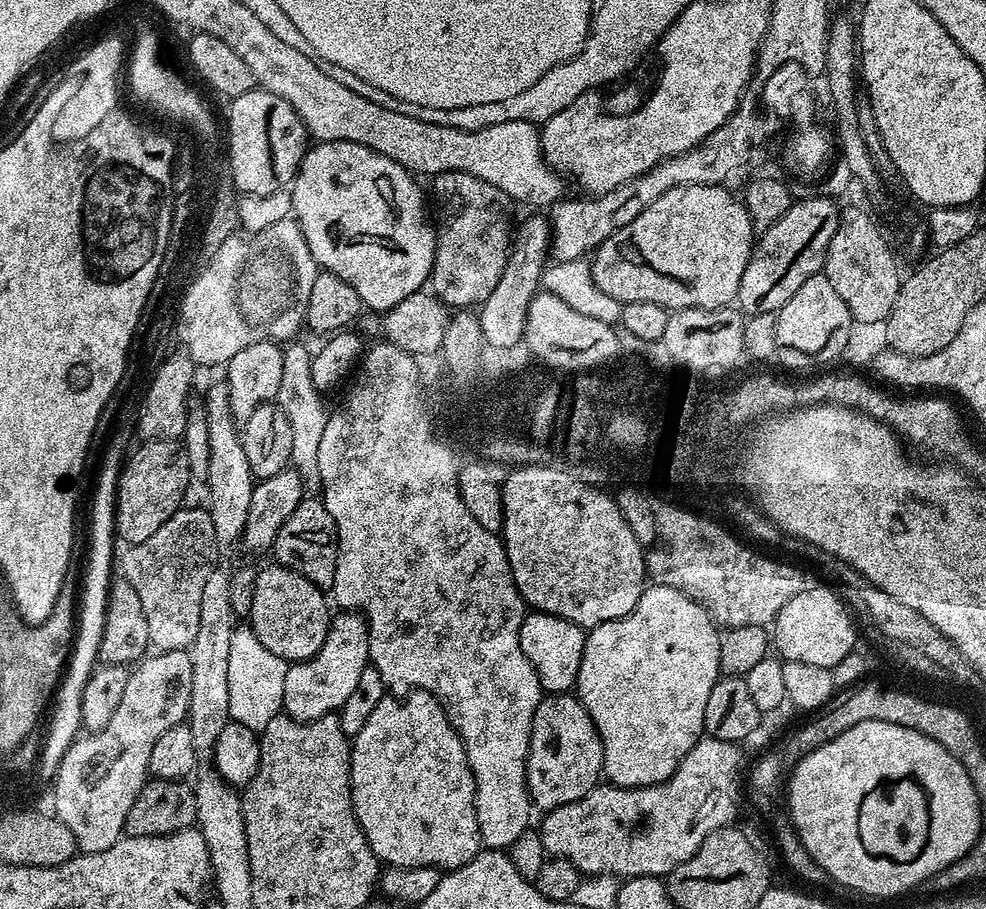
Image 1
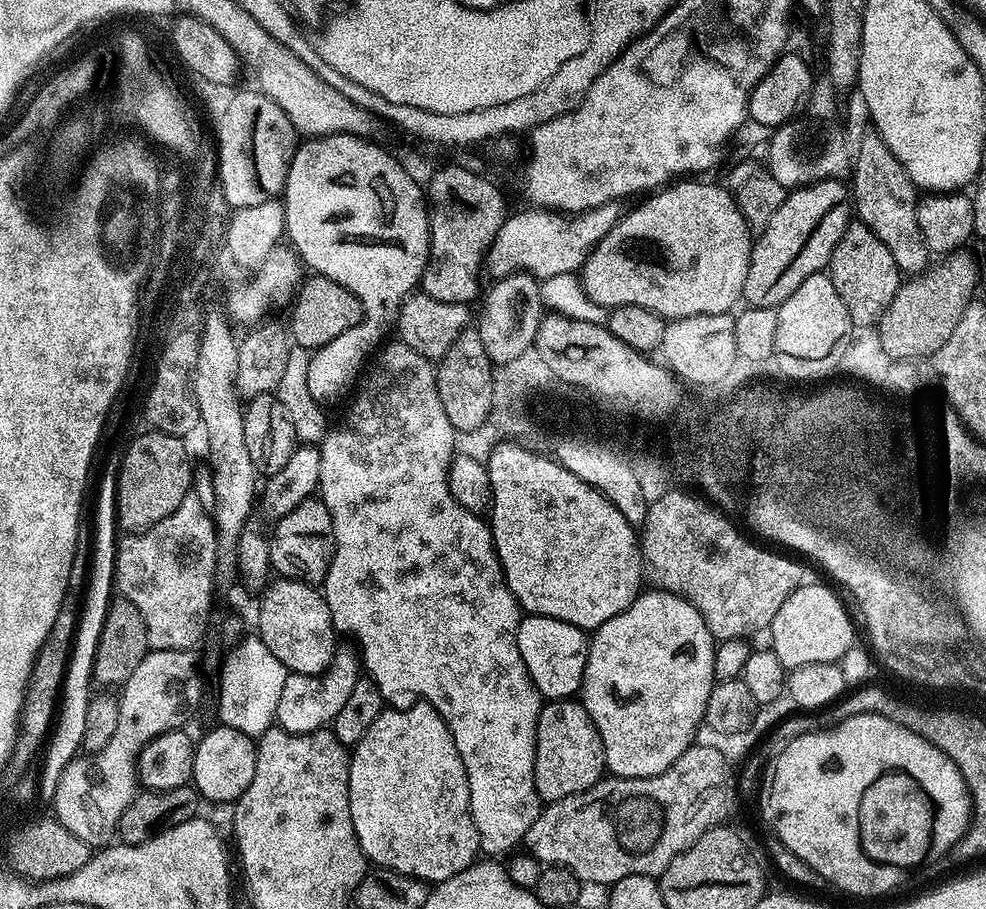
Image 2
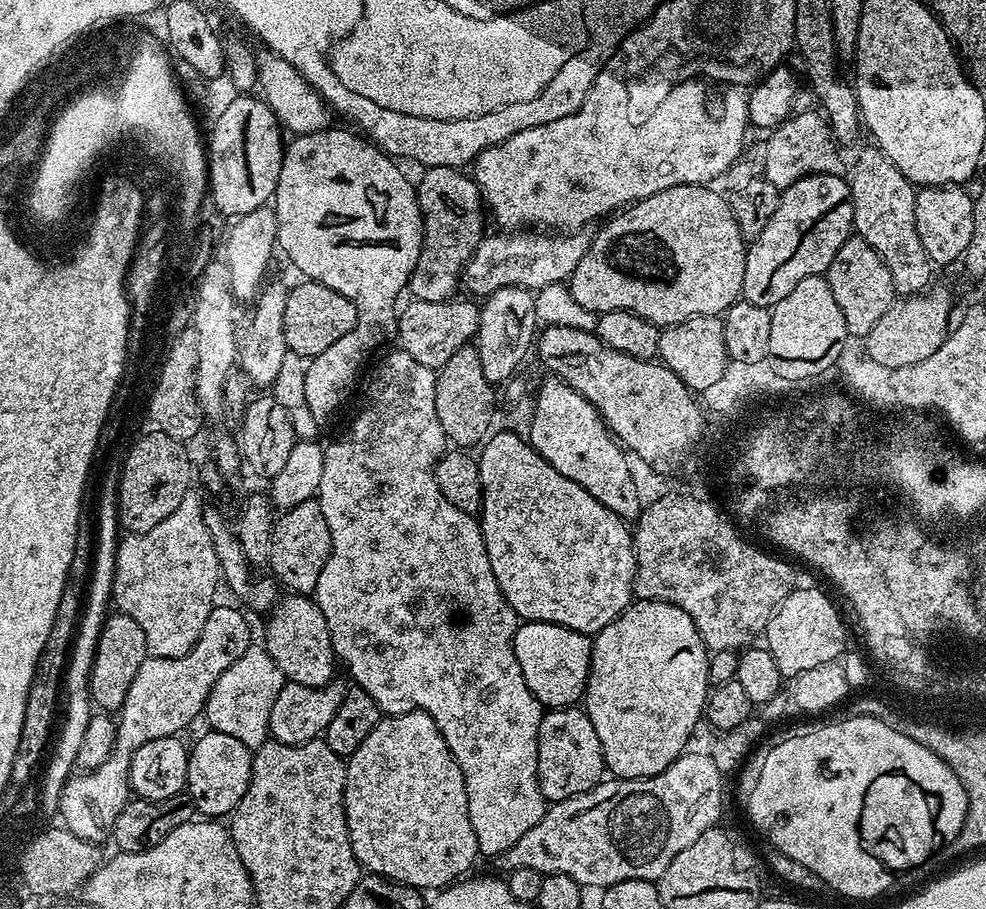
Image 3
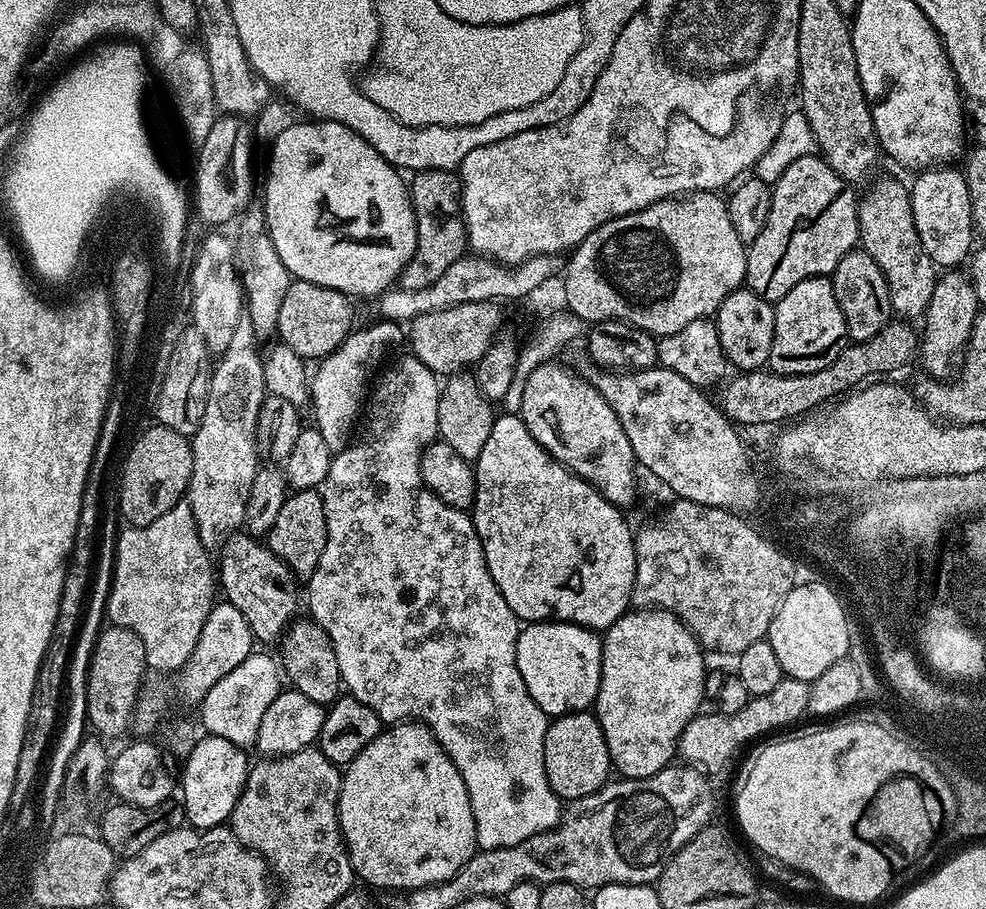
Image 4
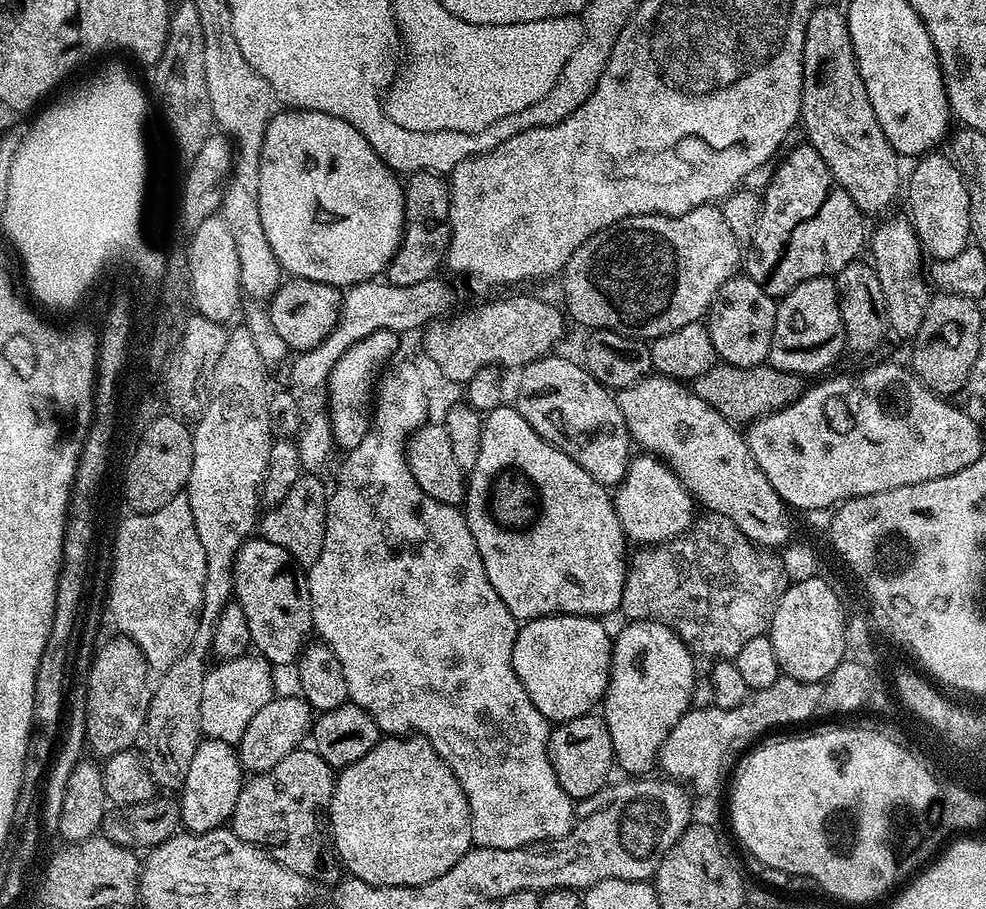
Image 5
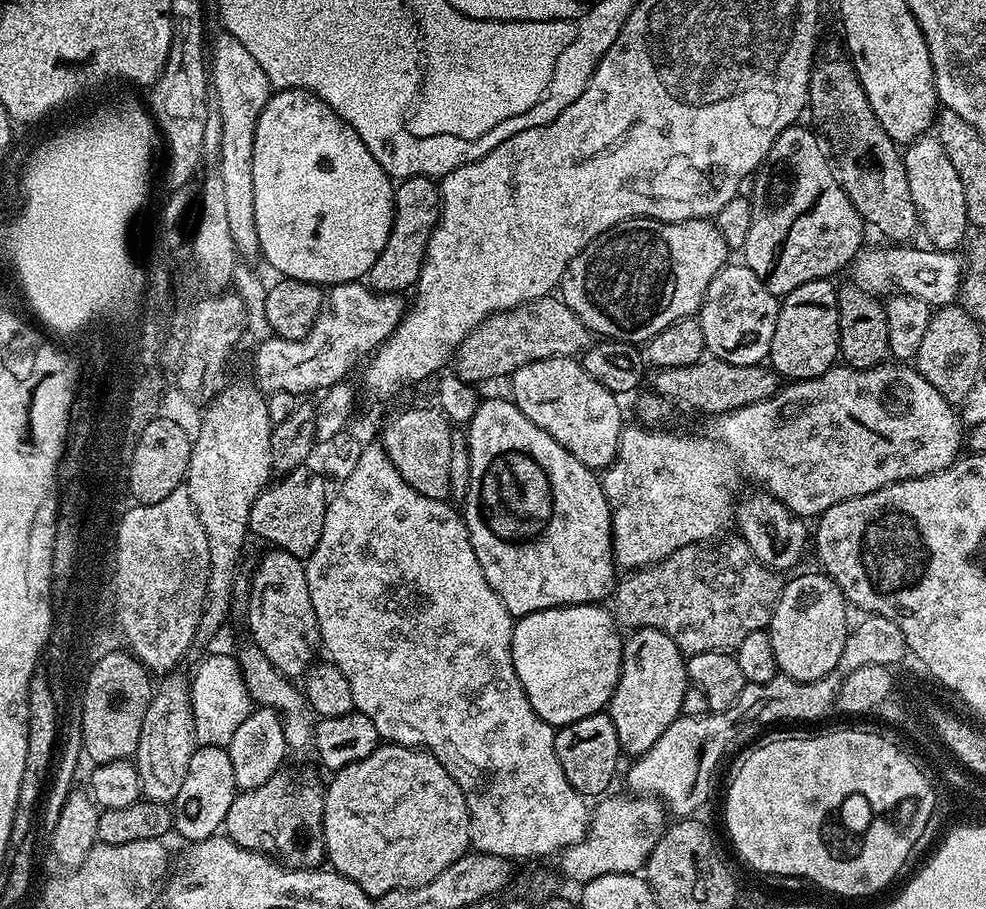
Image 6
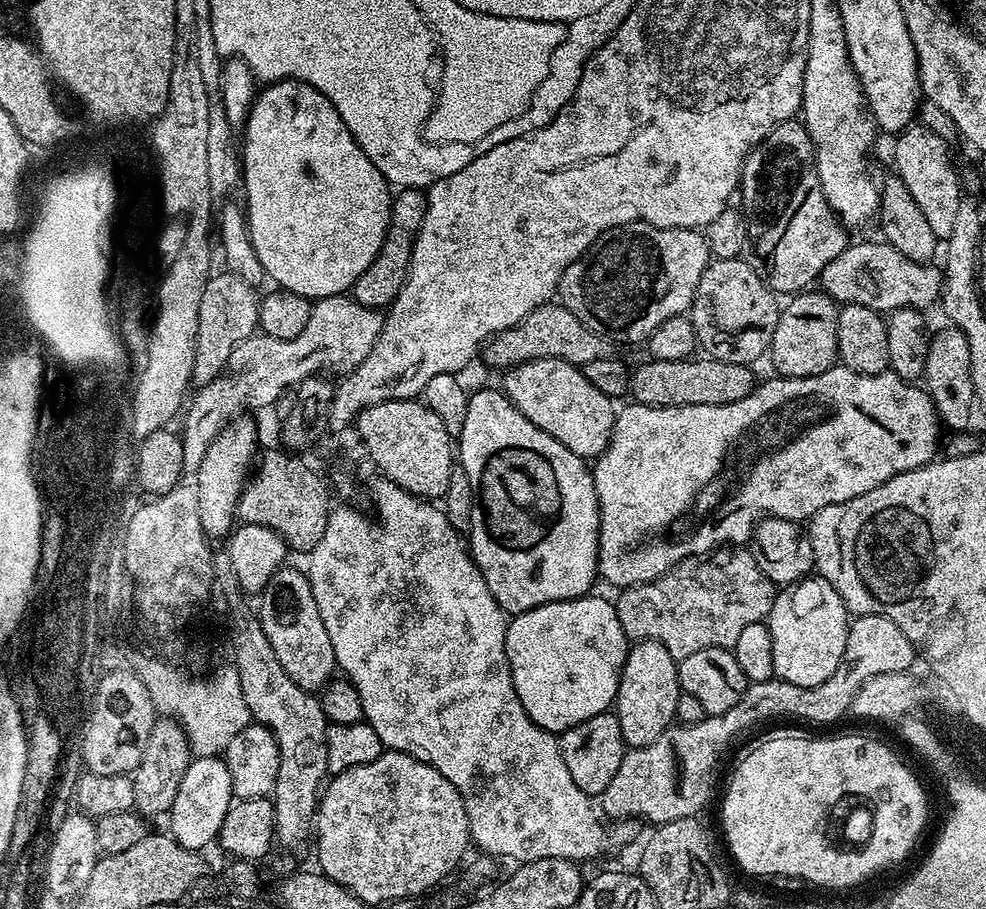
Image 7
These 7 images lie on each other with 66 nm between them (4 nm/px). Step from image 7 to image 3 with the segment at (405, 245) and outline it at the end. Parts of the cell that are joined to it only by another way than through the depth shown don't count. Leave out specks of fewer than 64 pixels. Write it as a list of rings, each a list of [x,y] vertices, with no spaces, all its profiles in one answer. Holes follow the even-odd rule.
[[[434,166],[421,171],[415,185],[420,213],[424,219],[424,241],[418,266],[408,279],[407,291],[422,302],[442,302],[457,295],[464,268],[486,235],[486,201],[482,189],[467,171],[450,166]]]

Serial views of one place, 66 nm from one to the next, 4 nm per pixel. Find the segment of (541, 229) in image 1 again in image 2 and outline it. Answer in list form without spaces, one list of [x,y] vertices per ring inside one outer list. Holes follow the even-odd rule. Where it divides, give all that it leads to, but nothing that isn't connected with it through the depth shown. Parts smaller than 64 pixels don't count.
[[[514,272],[510,276],[499,277],[492,289],[482,296],[484,305],[480,308],[478,333],[485,353],[493,365],[500,365],[518,357],[533,342],[542,319],[540,302],[540,281],[527,272]]]

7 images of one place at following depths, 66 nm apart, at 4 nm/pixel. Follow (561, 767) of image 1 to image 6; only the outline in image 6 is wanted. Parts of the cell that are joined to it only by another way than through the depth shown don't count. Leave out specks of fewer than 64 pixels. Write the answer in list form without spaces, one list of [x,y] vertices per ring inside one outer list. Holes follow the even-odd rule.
[[[607,711],[578,718],[578,722],[555,729],[555,733],[554,750],[558,754],[558,762],[562,762],[562,774],[566,774],[566,782],[570,782],[570,786],[574,786],[574,790],[578,790],[585,798],[607,793],[622,759],[618,730],[614,730],[614,722],[608,717]]]

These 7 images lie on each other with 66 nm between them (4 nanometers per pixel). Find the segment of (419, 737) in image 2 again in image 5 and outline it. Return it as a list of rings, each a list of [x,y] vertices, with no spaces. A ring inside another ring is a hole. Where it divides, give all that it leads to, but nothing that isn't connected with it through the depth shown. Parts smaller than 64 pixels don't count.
[[[419,734],[385,735],[374,746],[374,750],[370,750],[370,754],[365,754],[363,758],[358,758],[358,762],[339,769],[336,785],[332,787],[332,797],[328,803],[326,828],[330,833],[331,847],[332,844],[336,847],[341,862],[348,867],[347,875],[362,882],[370,882],[374,886],[418,886],[422,882],[430,882],[430,878],[438,878],[438,874],[446,874],[446,870],[450,870],[450,866],[454,866],[454,862],[458,862],[458,858],[465,856],[469,848],[473,847],[466,794],[448,763],[437,754],[432,743]]]

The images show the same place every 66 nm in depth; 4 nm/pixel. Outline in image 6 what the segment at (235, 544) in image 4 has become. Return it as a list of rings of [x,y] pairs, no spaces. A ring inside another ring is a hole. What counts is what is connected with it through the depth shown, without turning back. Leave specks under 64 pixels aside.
[[[271,549],[259,562],[252,578],[252,592],[248,604],[248,626],[251,641],[266,654],[272,665],[289,678],[298,678],[307,673],[315,661],[316,650],[320,648],[320,627],[314,606],[310,602],[309,586],[306,582],[304,564],[297,556],[280,549]]]

